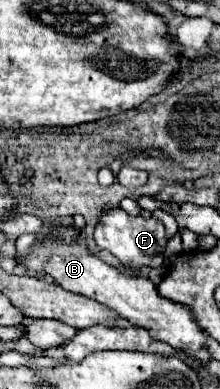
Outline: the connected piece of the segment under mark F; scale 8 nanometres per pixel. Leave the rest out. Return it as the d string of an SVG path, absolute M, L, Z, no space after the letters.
M119 206L105 208L99 216L99 222L95 224L95 244L101 250L109 250L113 256L117 256L123 264L131 264L135 268L149 266L157 268L163 266L163 252L167 246L167 234L163 228L163 222L155 218L143 218L143 216L129 216Z

